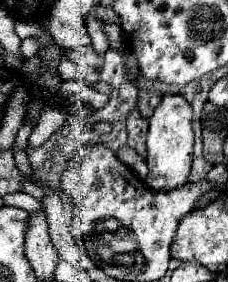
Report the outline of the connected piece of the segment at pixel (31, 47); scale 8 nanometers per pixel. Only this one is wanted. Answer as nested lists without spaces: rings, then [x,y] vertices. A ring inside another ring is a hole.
[[[27,37],[27,39],[21,41],[21,55],[23,55],[25,59],[35,57],[37,51],[39,51],[39,39],[37,39],[37,37]]]

